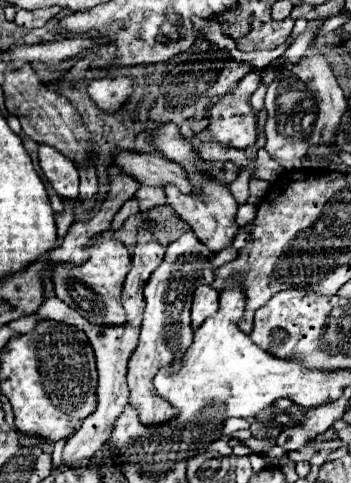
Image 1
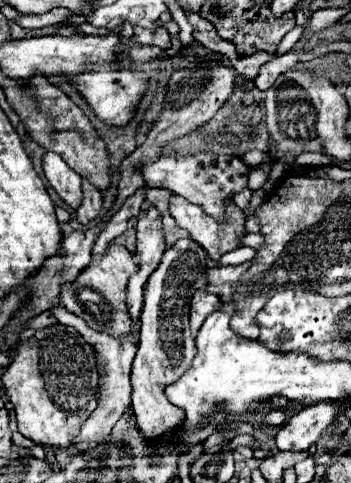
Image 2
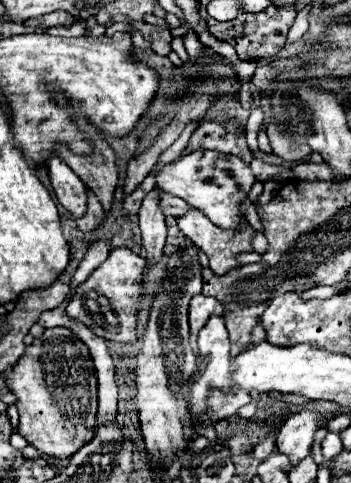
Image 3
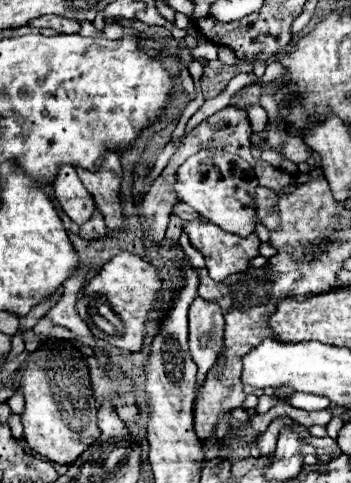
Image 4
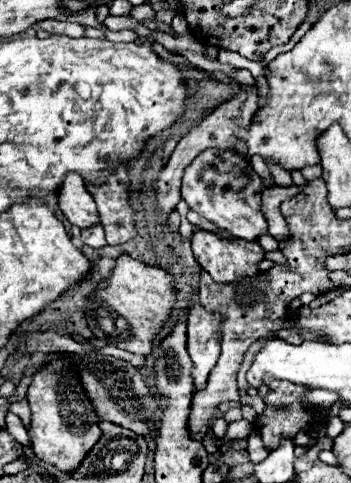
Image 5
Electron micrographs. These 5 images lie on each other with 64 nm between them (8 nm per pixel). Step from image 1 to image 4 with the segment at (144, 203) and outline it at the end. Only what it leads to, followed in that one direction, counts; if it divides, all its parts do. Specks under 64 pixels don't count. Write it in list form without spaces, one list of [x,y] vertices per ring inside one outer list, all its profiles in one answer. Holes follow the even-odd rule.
[[[178,200],[174,206],[172,206],[172,214],[174,216],[178,216],[178,218],[182,218],[182,220],[194,220],[194,218],[200,218],[200,214],[196,214],[186,202],[182,202],[182,200]]]

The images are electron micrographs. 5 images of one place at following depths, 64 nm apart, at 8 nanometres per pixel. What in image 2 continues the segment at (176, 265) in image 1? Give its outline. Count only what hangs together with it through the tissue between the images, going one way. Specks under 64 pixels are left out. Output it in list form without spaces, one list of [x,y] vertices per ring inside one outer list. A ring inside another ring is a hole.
[[[190,236],[180,238],[162,256],[160,266],[148,278],[144,288],[144,308],[142,308],[142,328],[140,328],[140,350],[134,358],[130,382],[132,382],[132,410],[136,424],[146,438],[158,438],[174,430],[184,422],[184,410],[176,408],[164,396],[164,384],[180,378],[192,356],[196,354],[194,340],[188,328],[188,312],[192,294],[198,286],[208,286],[206,280],[206,258],[204,248]]]

